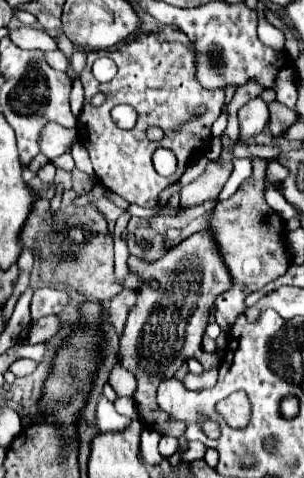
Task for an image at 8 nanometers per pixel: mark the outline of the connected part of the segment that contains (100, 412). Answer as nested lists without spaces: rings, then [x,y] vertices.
[[[99,397],[97,407],[95,407],[95,417],[97,417],[97,427],[101,431],[119,431],[121,427],[125,429],[127,423],[131,421],[129,417],[115,413],[113,403],[107,397]]]

